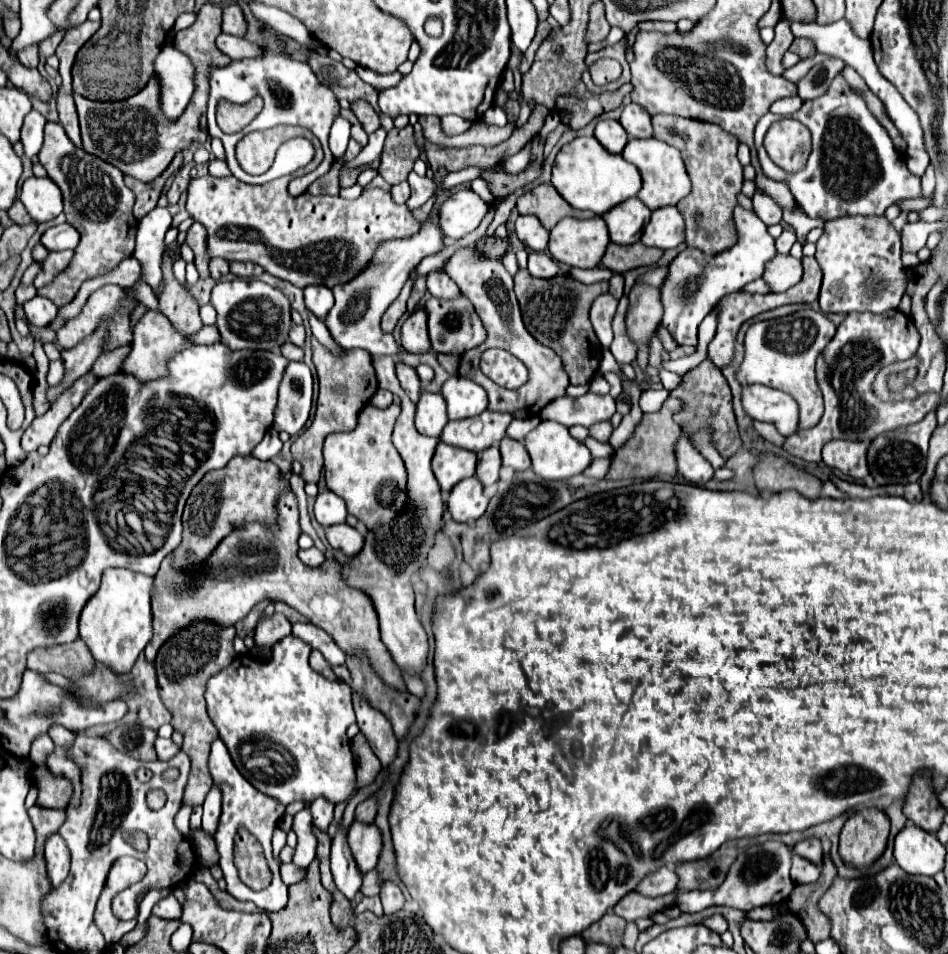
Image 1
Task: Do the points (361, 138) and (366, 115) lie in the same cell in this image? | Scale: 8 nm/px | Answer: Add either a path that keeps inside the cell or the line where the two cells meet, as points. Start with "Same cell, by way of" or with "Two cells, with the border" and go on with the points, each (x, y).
Two cells, with the border (351, 109), (352, 112), (354, 112), (354, 114), (358, 117), (358, 120), (363, 124), (364, 130), (369, 135)

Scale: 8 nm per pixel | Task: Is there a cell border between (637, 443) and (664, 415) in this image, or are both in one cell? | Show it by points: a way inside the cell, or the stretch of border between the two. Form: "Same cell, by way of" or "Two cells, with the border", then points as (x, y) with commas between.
Same cell, by way of (647, 425)

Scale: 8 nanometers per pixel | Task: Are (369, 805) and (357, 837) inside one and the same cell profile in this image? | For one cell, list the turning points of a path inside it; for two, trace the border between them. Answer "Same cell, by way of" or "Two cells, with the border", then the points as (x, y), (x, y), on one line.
Two cells, with the border (355, 821), (357, 823), (367, 825), (372, 825), (374, 823)

